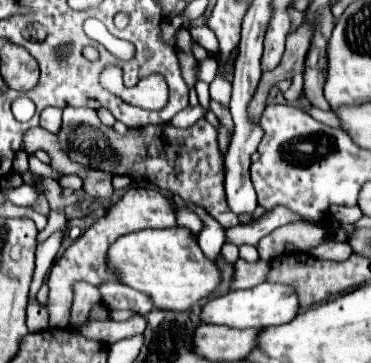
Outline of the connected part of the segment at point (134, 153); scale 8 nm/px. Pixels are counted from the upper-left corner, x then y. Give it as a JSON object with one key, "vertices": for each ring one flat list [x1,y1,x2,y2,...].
{"vertices":[[69,106,63,108,63,124,57,138,67,156,81,166,99,168,111,174,127,174,137,182,149,182,159,190,181,196,185,202,207,208,207,214,219,220,223,228,239,224,239,218,227,208,223,196,223,152,219,152,217,130,205,118,197,120,187,132,167,122,117,134,111,126,99,122,93,108]]}

